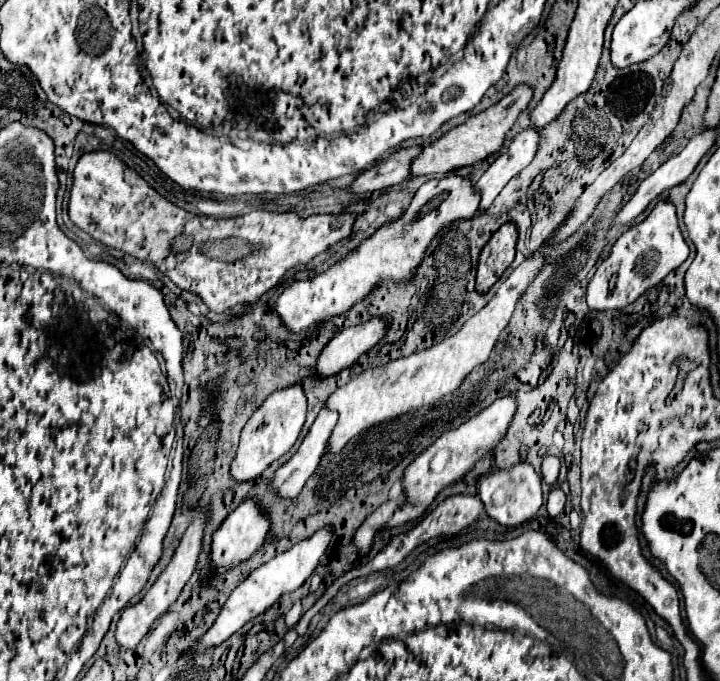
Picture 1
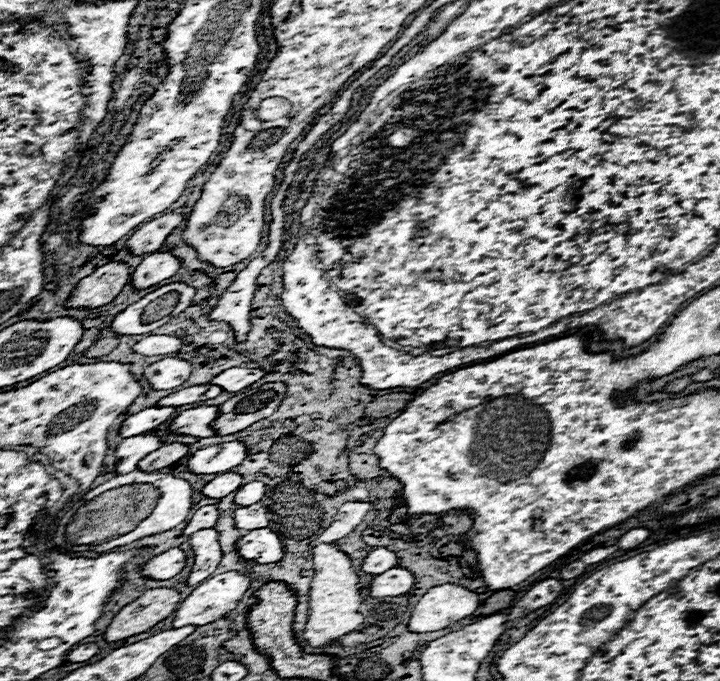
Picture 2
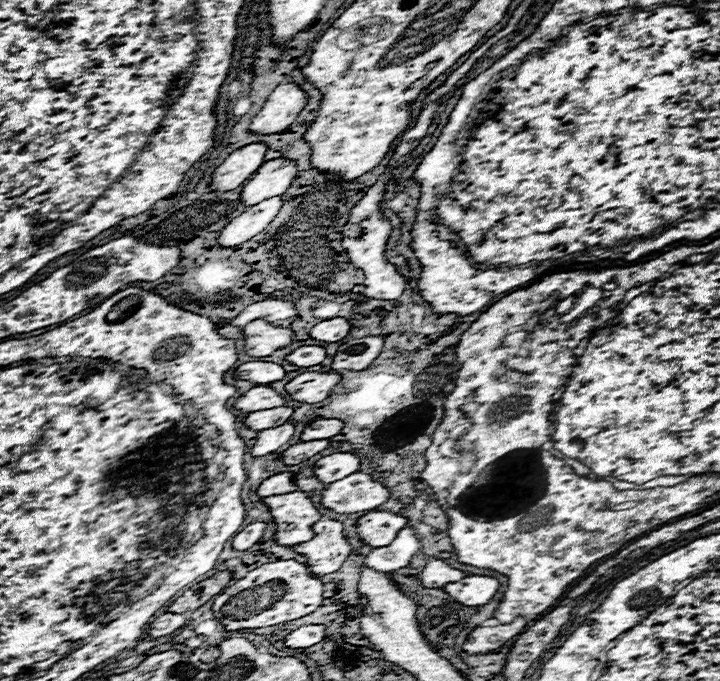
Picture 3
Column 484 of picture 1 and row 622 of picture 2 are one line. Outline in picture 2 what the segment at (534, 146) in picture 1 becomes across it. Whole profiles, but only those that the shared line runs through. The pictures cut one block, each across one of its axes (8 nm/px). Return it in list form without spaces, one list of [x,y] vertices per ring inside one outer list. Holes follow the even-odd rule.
[[[224,572],[200,582],[188,598],[174,610],[172,628],[204,626],[220,620],[226,612],[236,608],[242,594],[248,590],[250,578],[238,572]]]

